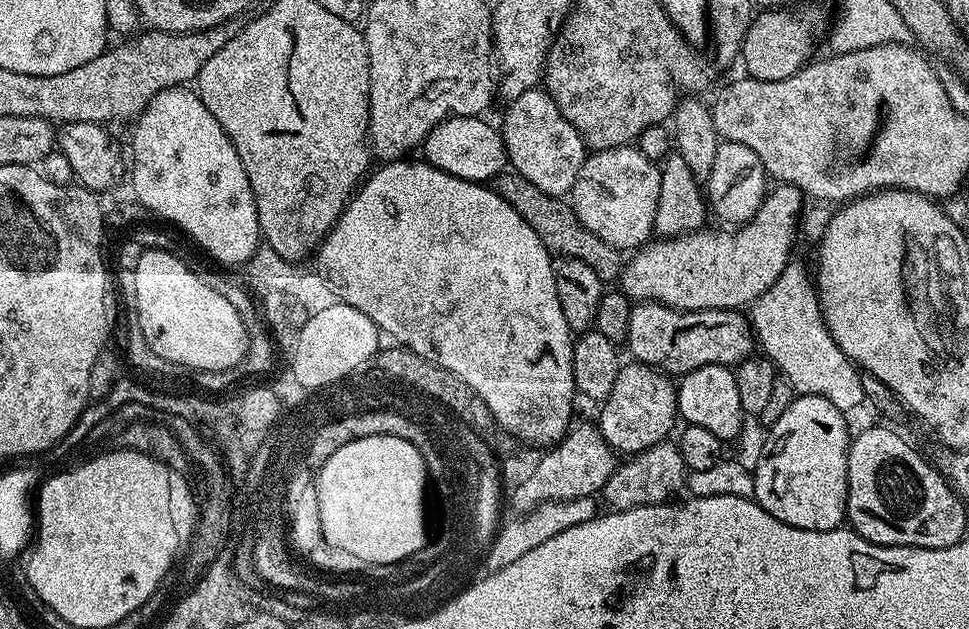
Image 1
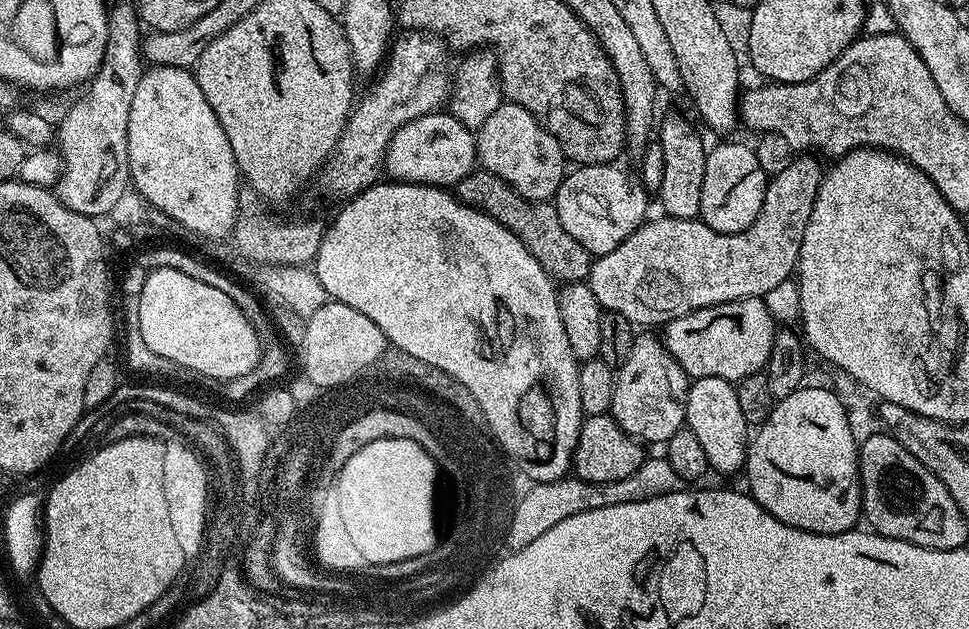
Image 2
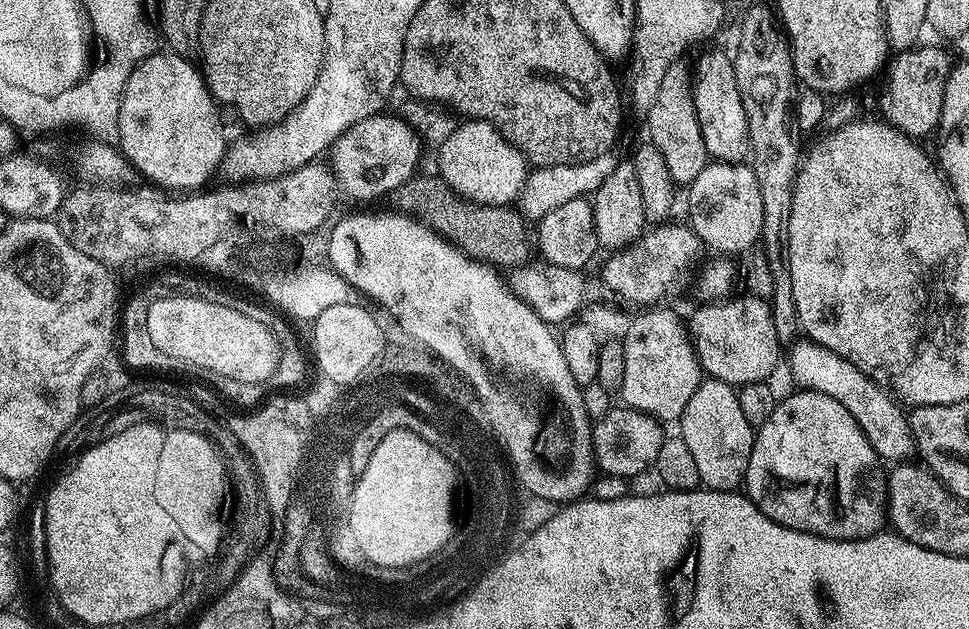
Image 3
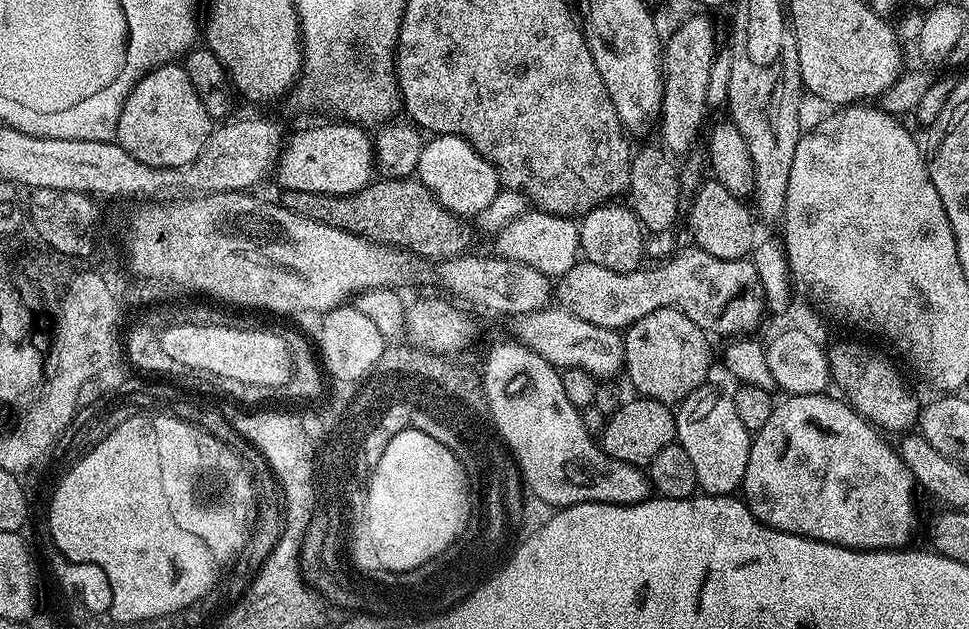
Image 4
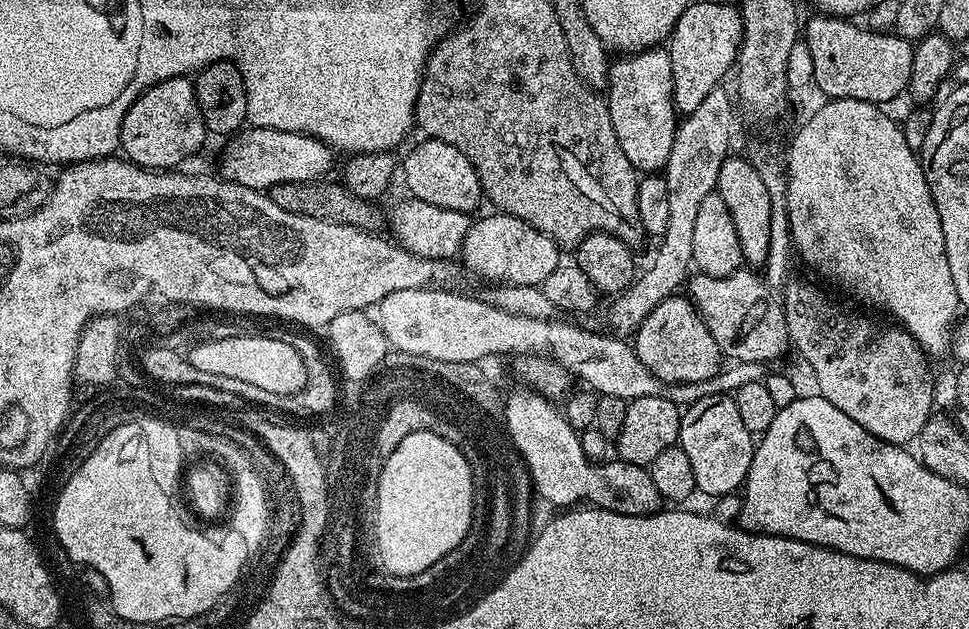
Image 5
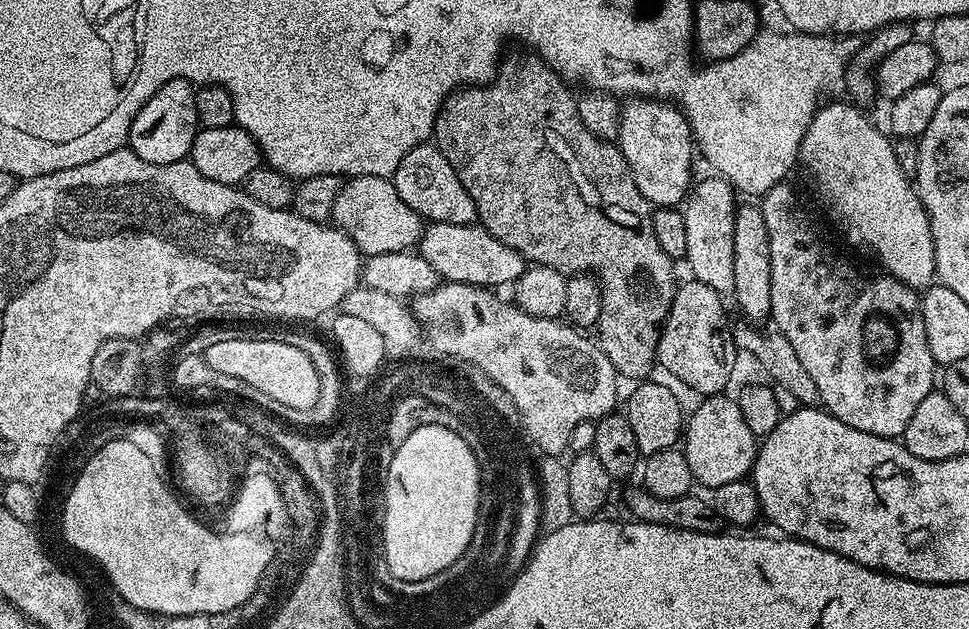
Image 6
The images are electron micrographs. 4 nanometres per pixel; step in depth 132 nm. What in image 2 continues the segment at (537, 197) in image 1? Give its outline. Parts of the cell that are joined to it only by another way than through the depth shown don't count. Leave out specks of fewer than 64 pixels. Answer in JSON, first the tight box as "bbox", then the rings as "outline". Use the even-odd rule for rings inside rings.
{"bbox":[458,170,594,281],"outline":[[[473,170],[466,178],[462,178],[458,185],[458,195],[463,203],[490,213],[495,220],[502,222],[502,226],[509,228],[528,247],[530,254],[538,258],[538,262],[548,271],[553,281],[587,281],[594,257],[584,249],[582,242],[574,242],[574,238],[566,234],[562,218],[558,218],[555,203],[522,198],[522,194],[518,194],[505,180],[498,178],[493,172],[483,170]]]}

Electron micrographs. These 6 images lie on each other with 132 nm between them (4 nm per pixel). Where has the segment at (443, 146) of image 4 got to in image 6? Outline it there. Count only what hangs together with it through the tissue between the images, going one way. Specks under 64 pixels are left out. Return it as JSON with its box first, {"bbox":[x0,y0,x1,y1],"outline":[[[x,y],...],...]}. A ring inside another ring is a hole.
{"bbox":[390,143,476,224],"outline":[[[435,143],[419,144],[414,150],[398,162],[396,172],[390,177],[393,186],[398,190],[398,198],[410,206],[425,221],[433,224],[475,224],[476,207],[466,194],[466,186],[458,182],[458,174],[454,174],[454,166],[446,162],[446,158],[436,148]]]}

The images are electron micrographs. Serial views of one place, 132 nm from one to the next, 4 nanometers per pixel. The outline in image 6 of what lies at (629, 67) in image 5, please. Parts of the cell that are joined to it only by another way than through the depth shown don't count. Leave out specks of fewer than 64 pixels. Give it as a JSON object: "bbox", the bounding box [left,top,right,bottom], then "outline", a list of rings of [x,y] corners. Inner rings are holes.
{"bbox":[618,98,694,208],"outline":[[[632,98],[620,110],[620,135],[618,137],[620,153],[624,155],[626,166],[634,178],[634,186],[646,198],[649,205],[656,208],[674,208],[683,205],[693,183],[692,152],[694,156],[694,137],[692,128],[677,105],[651,98]]]}

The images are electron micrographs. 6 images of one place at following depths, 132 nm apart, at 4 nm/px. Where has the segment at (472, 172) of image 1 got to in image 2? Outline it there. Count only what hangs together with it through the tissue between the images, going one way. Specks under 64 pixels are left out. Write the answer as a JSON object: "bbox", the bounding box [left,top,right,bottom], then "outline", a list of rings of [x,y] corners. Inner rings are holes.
{"bbox":[383,110,478,186],"outline":[[[437,110],[426,114],[422,118],[418,118],[414,122],[410,122],[406,126],[402,126],[392,135],[392,141],[388,147],[387,154],[384,155],[383,171],[387,173],[393,180],[402,180],[405,184],[435,184],[437,186],[456,186],[459,185],[462,178],[466,178],[477,167],[478,161],[476,158],[476,137],[473,129],[467,128],[462,122],[458,122],[458,118],[454,118],[451,112],[447,110]]]}

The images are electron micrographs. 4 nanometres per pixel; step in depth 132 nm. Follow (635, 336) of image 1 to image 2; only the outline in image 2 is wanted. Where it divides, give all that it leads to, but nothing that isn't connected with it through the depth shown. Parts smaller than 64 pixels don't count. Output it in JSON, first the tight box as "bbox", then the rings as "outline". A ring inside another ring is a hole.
{"bbox":[662,296,778,382],"outline":[[[758,296],[731,300],[694,310],[663,325],[662,339],[690,378],[722,378],[739,382],[755,372],[764,372],[778,331],[765,301]]]}

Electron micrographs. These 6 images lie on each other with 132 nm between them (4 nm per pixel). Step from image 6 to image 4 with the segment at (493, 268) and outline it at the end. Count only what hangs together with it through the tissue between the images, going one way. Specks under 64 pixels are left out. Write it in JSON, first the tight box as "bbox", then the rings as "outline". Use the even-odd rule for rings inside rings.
{"bbox":[498,210,581,278],"outline":[[[527,210],[498,233],[498,240],[499,255],[522,262],[526,266],[534,266],[534,270],[549,278],[566,275],[578,263],[578,257],[581,255],[577,221],[567,216],[556,216],[552,212]]]}

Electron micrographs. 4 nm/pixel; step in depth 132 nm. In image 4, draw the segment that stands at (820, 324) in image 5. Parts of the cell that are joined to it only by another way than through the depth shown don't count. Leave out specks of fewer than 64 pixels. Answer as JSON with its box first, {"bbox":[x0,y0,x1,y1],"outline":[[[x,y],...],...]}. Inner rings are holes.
{"bbox":[827,344,921,434],"outline":[[[836,344],[827,349],[827,355],[831,377],[835,385],[838,384],[844,390],[843,399],[869,424],[880,430],[897,428],[898,433],[904,434],[919,421],[921,402],[912,397],[899,370],[886,357],[879,356],[860,344]]]}

